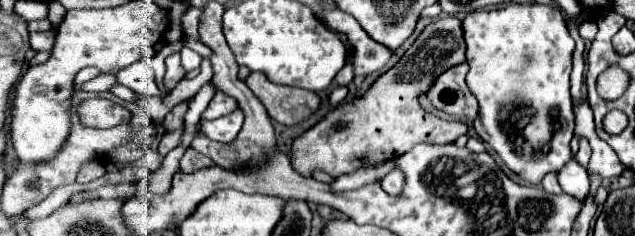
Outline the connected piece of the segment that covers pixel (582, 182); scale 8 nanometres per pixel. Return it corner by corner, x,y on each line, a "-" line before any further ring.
571,159
561,171
559,171
559,183
561,189
577,199
585,199
589,193
589,175
585,167
581,167
575,159

